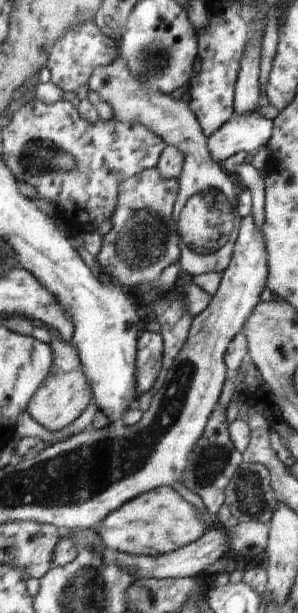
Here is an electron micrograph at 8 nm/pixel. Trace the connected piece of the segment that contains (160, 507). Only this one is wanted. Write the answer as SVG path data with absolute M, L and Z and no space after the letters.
M168 486L155 488L124 503L118 511L111 512L96 530L106 549L155 557L194 543L206 534L206 528L208 524L200 510Z

